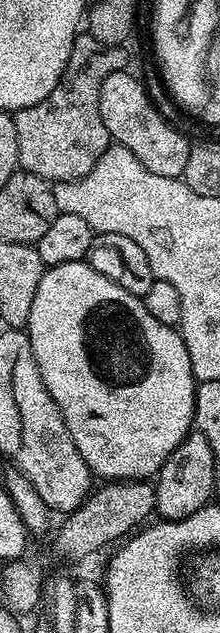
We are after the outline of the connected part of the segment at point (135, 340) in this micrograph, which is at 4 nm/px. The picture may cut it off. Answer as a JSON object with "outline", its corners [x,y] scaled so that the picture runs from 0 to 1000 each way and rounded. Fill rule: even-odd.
{"outline":[[[386,412],[232,419],[209,423],[195,441],[177,441],[177,460],[159,460],[159,479],[141,479],[123,524],[150,566],[177,580],[177,592],[195,599],[205,615],[268,643],[286,656],[286,668],[305,668],[305,681],[341,706],[359,706],[359,719],[377,719],[409,749],[427,755],[477,754],[459,757],[482,761],[632,760],[691,755],[732,742],[741,731],[777,719],[777,712],[795,712],[795,706],[814,706],[814,700],[832,700],[832,694],[882,676],[877,645],[895,608],[868,586],[868,561],[850,561],[850,548],[832,542],[818,524],[791,515],[732,513],[723,504],[705,504],[705,498],[668,491],[645,471],[559,460],[559,453],[450,434],[450,428],[418,425]]]}

